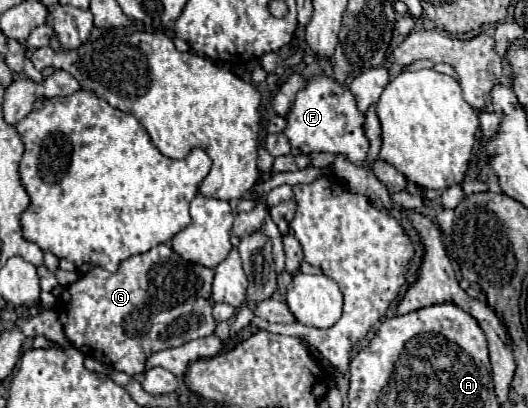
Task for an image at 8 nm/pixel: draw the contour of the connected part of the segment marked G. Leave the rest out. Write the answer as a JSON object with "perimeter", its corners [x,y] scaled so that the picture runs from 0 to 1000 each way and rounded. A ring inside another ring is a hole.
{"perimeter":[[[297,600],[278,620],[252,625],[237,635],[222,669],[203,669],[191,654],[172,654],[169,669],[150,679],[142,694],[127,699],[108,733],[108,772],[119,797],[119,811],[131,841],[150,855],[161,875],[176,875],[199,895],[210,895],[241,919],[275,914],[278,875],[297,860],[343,850],[354,836],[403,821],[407,782],[400,772],[400,752],[384,752],[369,762],[362,748],[366,733],[400,733],[400,694],[403,664],[384,650],[366,650],[347,640],[320,600]]]}

